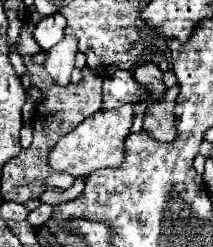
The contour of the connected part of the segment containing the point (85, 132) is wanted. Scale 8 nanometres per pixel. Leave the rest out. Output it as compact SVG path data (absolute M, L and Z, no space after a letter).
M123 104L119 110L97 112L85 118L75 130L65 134L49 154L49 166L55 172L67 172L73 178L87 178L91 172L101 168L119 168L123 160L123 142L131 132L133 104Z

